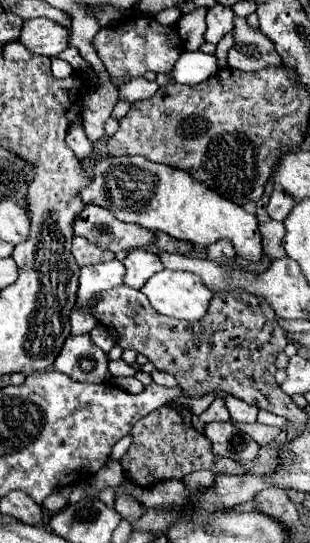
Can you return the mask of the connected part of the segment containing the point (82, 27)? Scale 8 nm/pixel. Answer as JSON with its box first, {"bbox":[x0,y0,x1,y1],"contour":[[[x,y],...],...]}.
{"bbox":[68,18,102,74],"contour":[[[74,18],[74,26],[70,28],[70,40],[68,44],[74,46],[80,56],[92,64],[92,68],[96,70],[96,74],[102,74],[102,66],[100,66],[100,58],[98,54],[92,50],[92,38],[94,34],[100,30],[100,26],[96,26],[96,22],[88,22],[88,18]]]}

